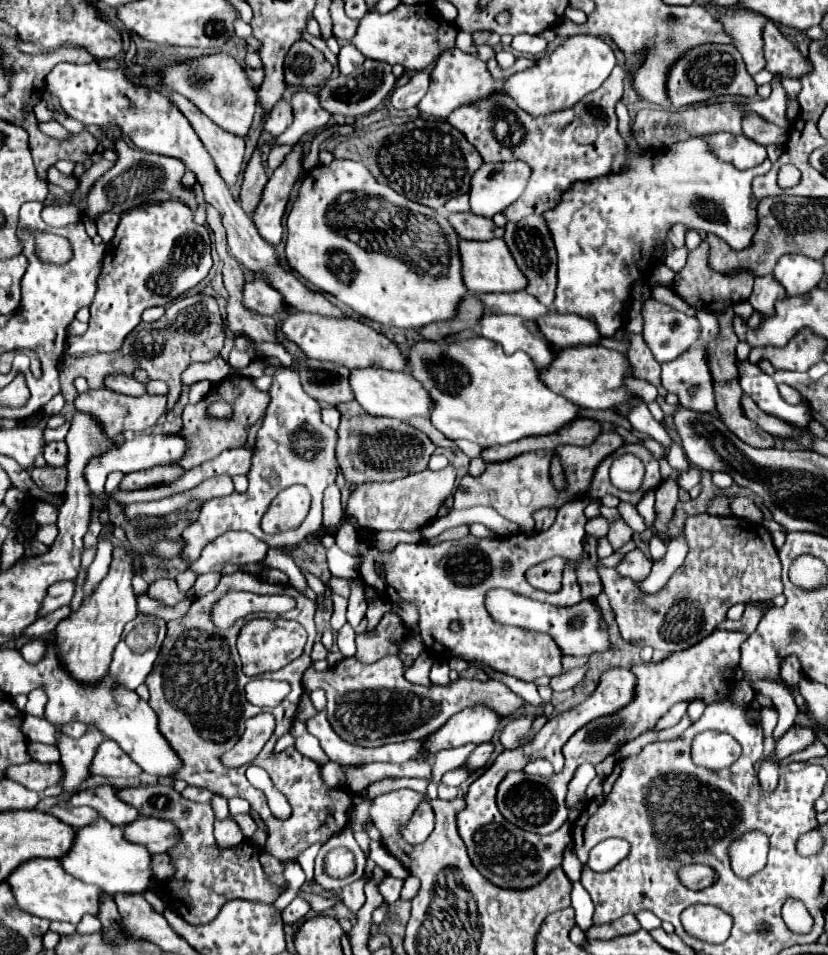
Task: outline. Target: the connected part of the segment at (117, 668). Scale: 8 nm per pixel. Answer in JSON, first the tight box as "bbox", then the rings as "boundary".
{"bbox":[109,619,165,689],"boundary":[[[155,619],[153,623],[157,623],[157,629],[159,629],[157,645],[153,649],[149,649],[145,653],[133,653],[123,639],[119,641],[119,645],[113,653],[113,663],[109,667],[109,677],[113,677],[115,683],[119,683],[127,689],[137,689],[145,681],[149,671],[153,669],[153,663],[157,659],[157,653],[161,649],[163,637],[165,637],[165,621]]]}

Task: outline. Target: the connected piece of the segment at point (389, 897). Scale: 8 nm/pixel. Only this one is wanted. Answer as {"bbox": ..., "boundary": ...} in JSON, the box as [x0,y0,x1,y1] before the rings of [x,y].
{"bbox":[379,879,403,903],"boundary":[[[391,879],[391,887],[385,885],[385,881],[379,881],[379,893],[383,895],[383,899],[387,903],[393,903],[399,899],[399,893],[401,893],[401,887],[403,887],[403,879]]]}

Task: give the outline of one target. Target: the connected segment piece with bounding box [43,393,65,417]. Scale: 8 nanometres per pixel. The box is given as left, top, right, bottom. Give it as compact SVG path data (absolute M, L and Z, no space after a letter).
M57 393L57 397L53 397L53 399L43 407L43 413L45 413L47 417L57 415L57 413L63 409L63 405L65 405L65 399L63 399L63 395L61 395L61 393Z

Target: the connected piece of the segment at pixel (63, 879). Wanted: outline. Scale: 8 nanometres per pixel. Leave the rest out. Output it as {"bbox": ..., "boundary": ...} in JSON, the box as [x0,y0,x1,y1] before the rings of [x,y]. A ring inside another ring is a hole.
{"bbox":[7,859,101,925],"boundary":[[[57,859],[25,861],[9,875],[7,883],[13,889],[17,905],[31,915],[49,921],[67,921],[73,925],[77,925],[83,919],[83,915],[95,915],[95,917],[99,915],[101,889],[97,889],[97,885],[87,885],[75,879],[73,875],[65,873],[65,869],[61,869],[61,863]]]}

